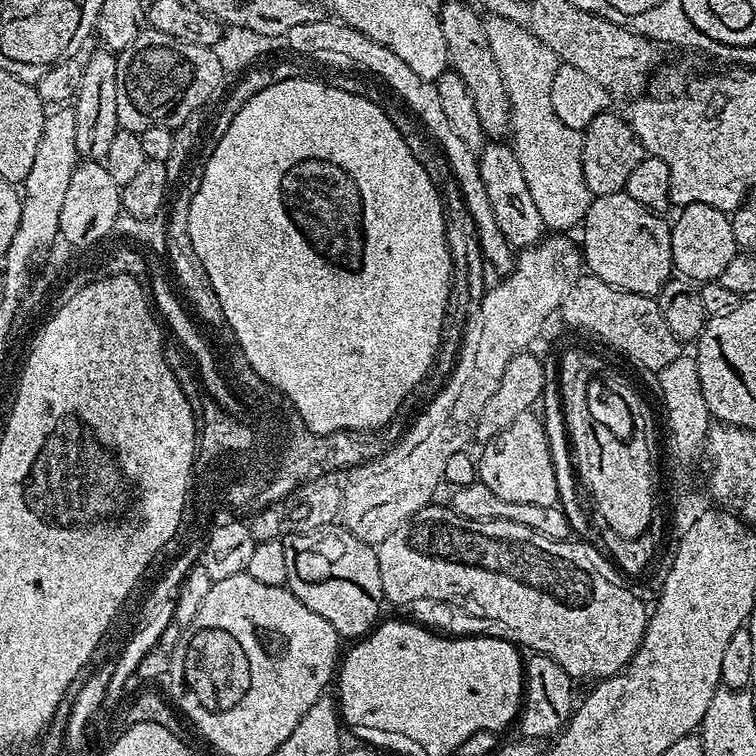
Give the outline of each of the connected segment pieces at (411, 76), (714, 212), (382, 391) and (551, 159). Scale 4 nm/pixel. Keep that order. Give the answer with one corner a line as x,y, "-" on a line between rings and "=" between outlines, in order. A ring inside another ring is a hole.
321,18
318,22
306,22
294,26
289,30
286,39
287,47
291,50
293,48
300,56
333,56
336,60
345,60
346,63
353,64
354,67
361,68
362,71
369,72
372,76
377,76
382,83
389,84
401,96
397,97
434,141
435,147
442,153
448,169
456,179
466,210
470,210
474,218
474,226
478,230
483,263
487,267
489,264
494,271
500,272
499,274
511,272
516,264
517,253
506,238
506,234
502,234
502,226
498,226
494,206
490,206
486,186
482,186
479,159
467,148
466,143
458,138
457,131
446,118
435,83
418,78
418,74
414,74
414,70
410,70
410,66
406,66
406,62
402,62
402,58
394,54
394,50
382,46
382,42
374,42
374,38
366,38
362,30
354,30
354,26
343,24
335,18
=
685,204
680,217
671,221
672,267
693,282
719,281
722,270
738,255
738,247
731,229
729,213
719,212
714,206
=
280,78
276,83
271,84
266,90
254,94
246,106
238,110
234,122
222,134
216,148
208,153
208,159
204,162
204,173
202,182
196,188
194,198
190,202
189,232
190,241
194,246
194,254
200,259
205,272
208,275
210,286
213,287
214,294
218,296
225,311
226,322
231,326
236,335
236,341
240,344
250,362
253,370
269,385
276,389
289,404
296,409
305,422
305,426
318,436
330,435
331,432
342,430
380,430
396,416
396,411
404,404
404,399
419,386
424,380
424,375
432,368
432,363
436,360
436,351
442,343
442,322
446,314
448,305
448,291
452,285
452,259
448,253
448,239
444,233
444,206
435,184
432,183
431,176
426,174
426,170
414,158
410,146
406,146
403,138
398,138
398,133
394,122
388,117
387,111
383,107
379,108
372,100
367,100
364,96
359,96
356,92
347,92
344,88
335,88
332,84
319,84
316,80
296,80
297,78
=
492,14
484,20
486,38
490,38
490,50
494,53
494,62
498,62
498,70
502,72
502,82
506,86
506,94
512,111
510,125
510,144
522,166
522,175
526,178
526,186
530,186
530,195
534,197
534,206
538,206
538,214
542,214
545,229
556,234
564,234
581,223
588,207
594,199
592,191
586,186
586,178
582,178
582,146
584,133
579,128
566,126
558,114
554,114
554,106
550,102
550,86
554,86
554,74
558,61
554,50
542,42
528,29
510,22
506,18

